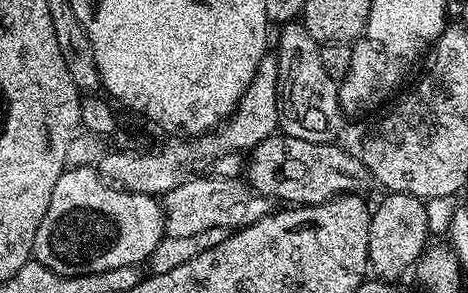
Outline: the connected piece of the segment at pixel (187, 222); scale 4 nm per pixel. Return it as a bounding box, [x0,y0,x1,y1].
[161,175,271,237]

